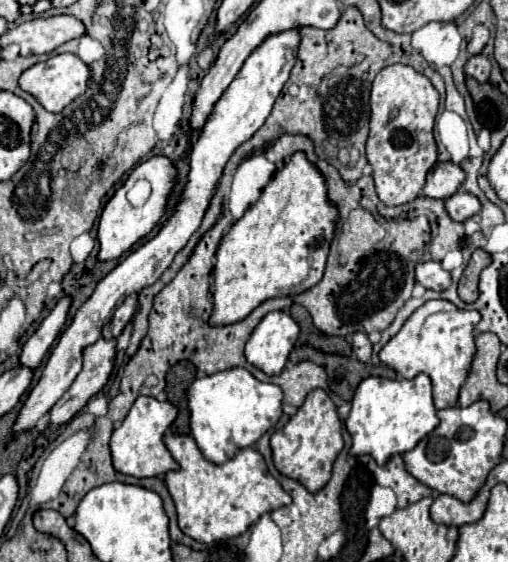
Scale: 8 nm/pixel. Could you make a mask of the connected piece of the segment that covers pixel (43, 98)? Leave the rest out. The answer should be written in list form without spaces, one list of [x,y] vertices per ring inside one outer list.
[[[60,53],[60,55],[54,55],[46,61],[40,61],[32,67],[28,67],[18,83],[20,83],[20,89],[34,95],[36,101],[48,109],[48,111],[62,111],[70,101],[74,101],[78,95],[82,95],[86,91],[86,85],[90,81],[90,69],[88,65],[74,53]]]

